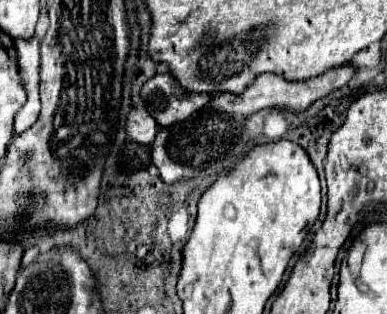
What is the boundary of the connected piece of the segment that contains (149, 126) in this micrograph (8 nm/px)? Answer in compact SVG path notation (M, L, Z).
M134 107L130 109L128 117L126 117L126 133L132 141L136 143L152 143L154 135L158 131L158 125L154 123L154 119L146 113L146 109L142 107Z

